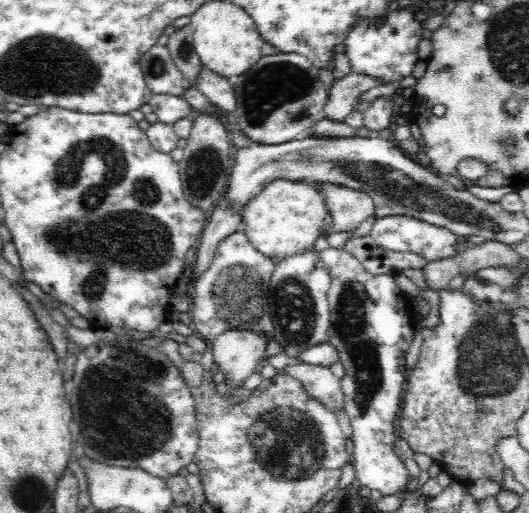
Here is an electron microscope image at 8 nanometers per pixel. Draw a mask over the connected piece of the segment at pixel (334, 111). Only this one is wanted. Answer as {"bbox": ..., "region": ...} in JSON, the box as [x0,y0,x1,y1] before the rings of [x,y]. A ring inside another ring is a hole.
{"bbox":[320,73,383,120],"region":[[[348,73],[341,79],[335,79],[329,88],[328,102],[321,108],[320,118],[329,120],[345,120],[355,111],[356,99],[374,87],[383,85],[377,79],[365,75]]]}

